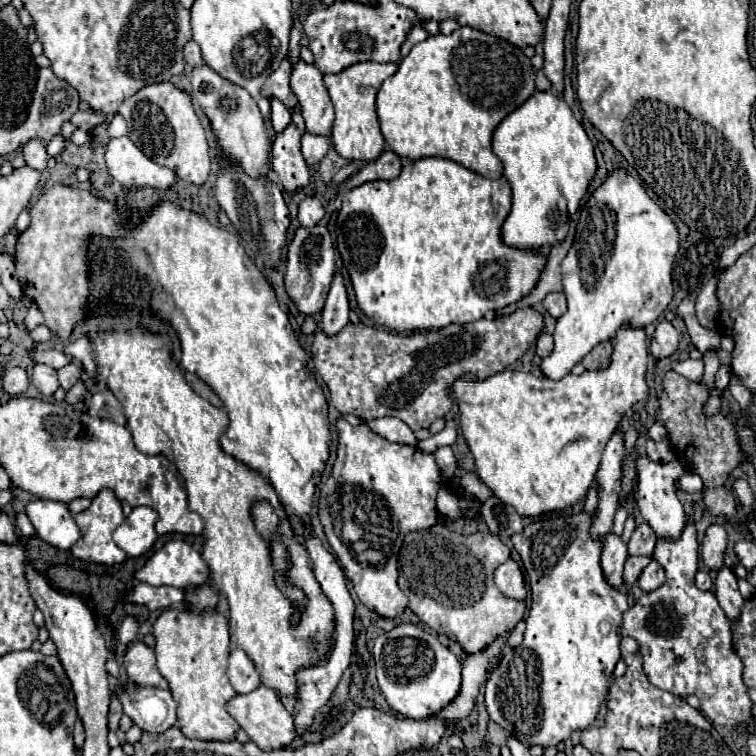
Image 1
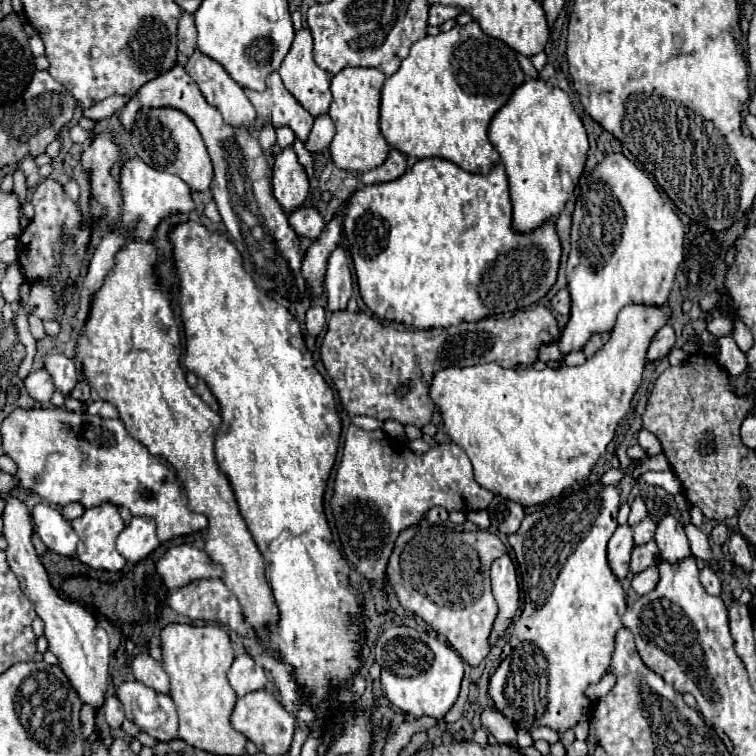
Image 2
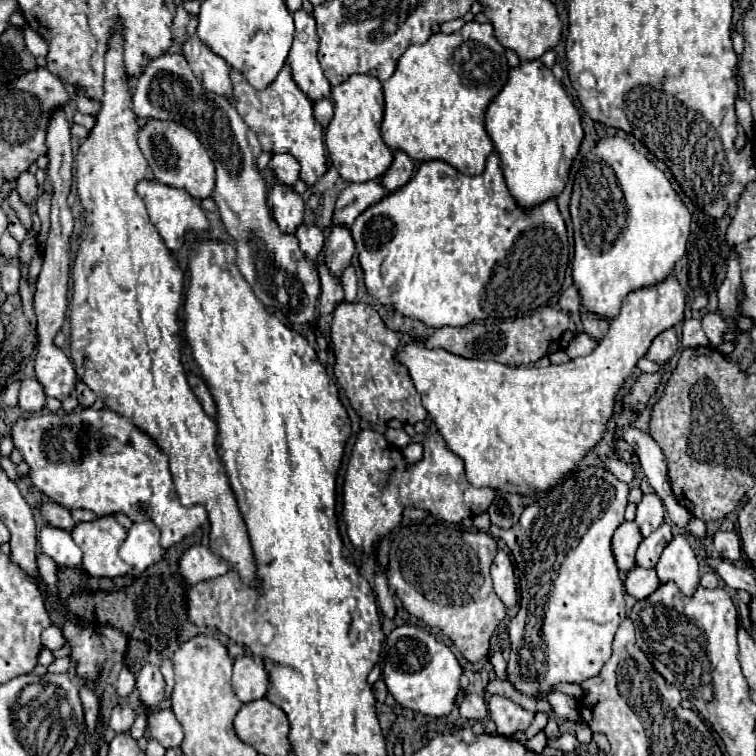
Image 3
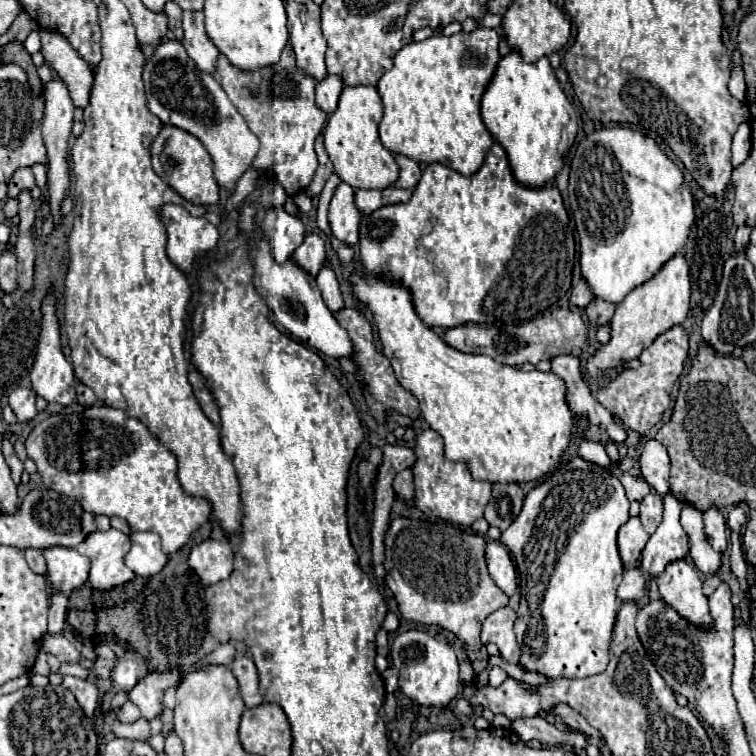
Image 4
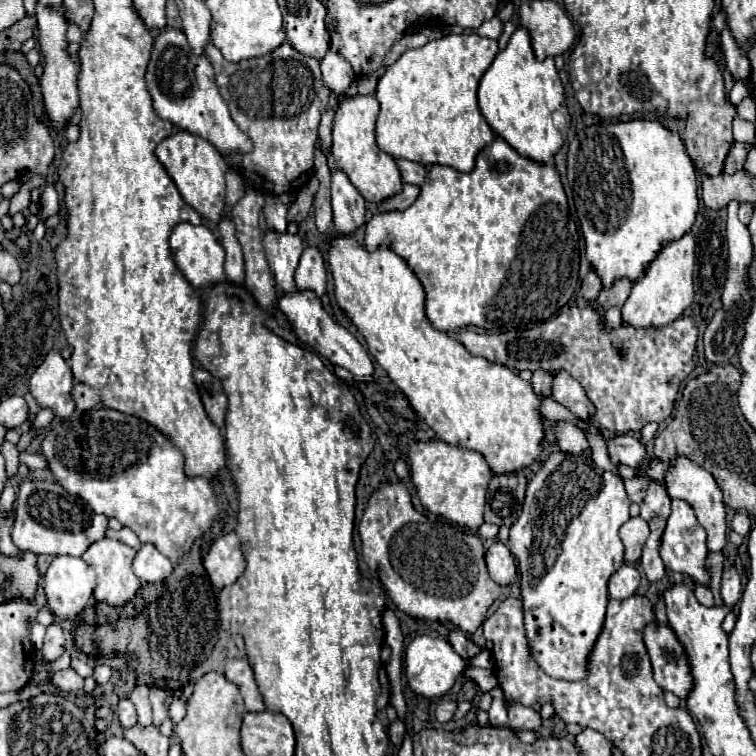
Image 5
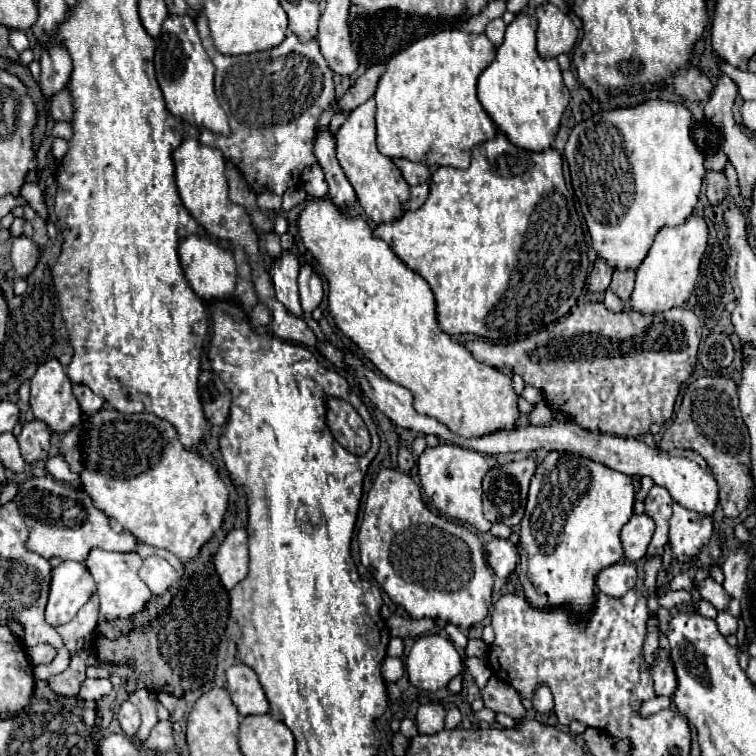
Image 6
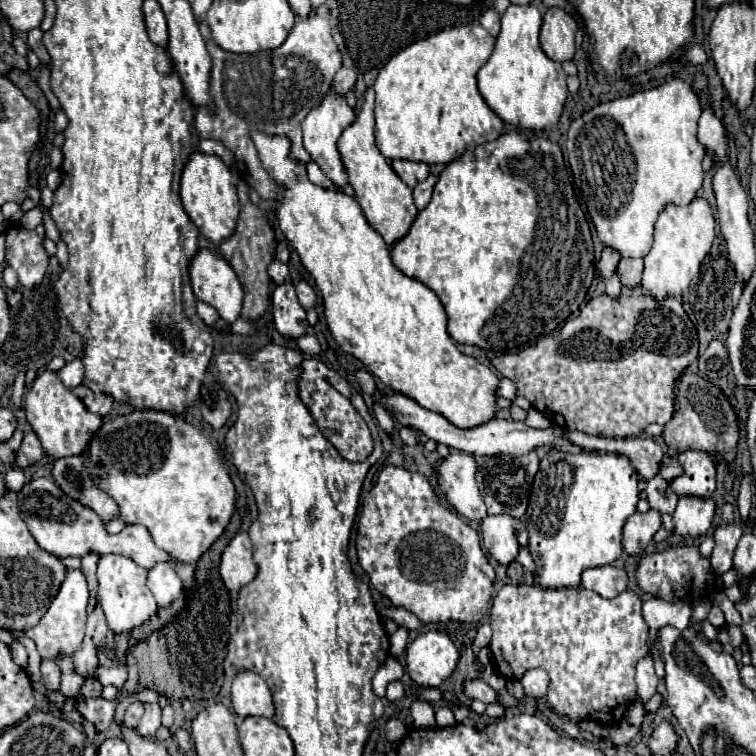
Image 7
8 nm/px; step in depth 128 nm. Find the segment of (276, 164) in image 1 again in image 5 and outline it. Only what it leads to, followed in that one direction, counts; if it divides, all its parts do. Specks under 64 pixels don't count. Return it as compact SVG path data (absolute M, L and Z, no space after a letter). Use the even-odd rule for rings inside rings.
M268 230L262 238L262 244L276 284L280 284L284 292L294 292L296 290L294 272L296 272L300 254L304 250L302 238L298 234L288 234L288 232L280 234L280 232Z

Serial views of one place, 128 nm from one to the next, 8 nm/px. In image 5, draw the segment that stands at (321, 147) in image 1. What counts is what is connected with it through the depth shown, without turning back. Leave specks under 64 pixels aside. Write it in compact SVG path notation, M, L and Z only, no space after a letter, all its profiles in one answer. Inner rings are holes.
M328 50L328 54L320 62L320 68L322 68L324 84L328 84L328 90L338 96L346 94L346 90L350 88L350 84L354 80L352 66L338 52Z

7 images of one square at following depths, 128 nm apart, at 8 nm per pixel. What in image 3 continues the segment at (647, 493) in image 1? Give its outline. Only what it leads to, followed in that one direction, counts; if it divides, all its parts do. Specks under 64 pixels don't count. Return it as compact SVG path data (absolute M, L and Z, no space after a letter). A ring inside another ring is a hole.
M674 534L674 538L666 544L660 562L656 564L656 572L662 582L674 580L682 594L694 594L700 580L700 572L696 554L684 534Z

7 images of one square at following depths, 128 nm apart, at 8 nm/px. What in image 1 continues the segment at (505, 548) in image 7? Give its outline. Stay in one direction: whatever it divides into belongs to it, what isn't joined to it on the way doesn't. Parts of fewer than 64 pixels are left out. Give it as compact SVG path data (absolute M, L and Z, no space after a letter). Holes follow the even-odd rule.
M510 558L504 564L500 564L496 568L496 586L500 588L500 592L508 598L516 598L516 600L524 600L526 598L526 582L524 582L524 574L520 570L520 566Z

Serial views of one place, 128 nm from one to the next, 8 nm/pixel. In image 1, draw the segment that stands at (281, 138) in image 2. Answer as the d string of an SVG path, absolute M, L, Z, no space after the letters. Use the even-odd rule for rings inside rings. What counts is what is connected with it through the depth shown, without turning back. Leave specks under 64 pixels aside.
M272 96L272 98L268 98L268 100L270 100L270 106L272 106L272 110L270 110L272 126L274 126L274 130L276 130L276 132L282 132L282 130L288 126L288 122L292 120L290 110L288 110L284 104L280 104L280 100L276 100L274 96Z

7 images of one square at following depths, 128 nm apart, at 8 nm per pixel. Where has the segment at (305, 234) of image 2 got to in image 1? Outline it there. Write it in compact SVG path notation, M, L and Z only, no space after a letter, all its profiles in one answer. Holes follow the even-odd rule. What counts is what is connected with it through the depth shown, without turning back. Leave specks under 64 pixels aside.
M306 196L298 206L298 220L304 228L318 224L324 218L324 208L316 196Z

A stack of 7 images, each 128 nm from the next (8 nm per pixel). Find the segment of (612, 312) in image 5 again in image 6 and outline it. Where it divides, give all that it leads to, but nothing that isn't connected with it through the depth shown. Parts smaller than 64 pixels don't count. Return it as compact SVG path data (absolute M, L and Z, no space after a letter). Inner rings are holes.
M606 290L606 294L604 294L604 306L606 306L610 312L622 312L622 310L624 310L622 300L620 300L616 294L612 294L610 290Z

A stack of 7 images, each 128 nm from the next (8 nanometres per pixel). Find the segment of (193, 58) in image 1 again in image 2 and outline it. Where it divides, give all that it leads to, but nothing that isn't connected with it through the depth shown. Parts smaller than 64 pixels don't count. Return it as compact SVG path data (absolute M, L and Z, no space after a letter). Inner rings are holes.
M182 14L180 24L178 24L178 50L184 56L192 56L196 50L196 28L194 28L194 20L190 14Z

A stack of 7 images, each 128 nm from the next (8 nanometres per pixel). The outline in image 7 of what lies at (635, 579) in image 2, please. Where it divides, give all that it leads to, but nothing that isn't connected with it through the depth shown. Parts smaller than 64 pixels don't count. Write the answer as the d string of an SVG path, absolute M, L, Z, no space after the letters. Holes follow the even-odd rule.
M612 564L600 566L600 568L590 568L582 574L582 588L594 590L604 598L616 598L622 594L628 586L628 572L622 568L616 568Z

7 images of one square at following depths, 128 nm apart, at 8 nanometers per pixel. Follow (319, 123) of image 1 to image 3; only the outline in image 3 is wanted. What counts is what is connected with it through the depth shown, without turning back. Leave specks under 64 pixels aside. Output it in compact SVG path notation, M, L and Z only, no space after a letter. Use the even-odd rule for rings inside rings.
M304 10L294 12L294 22L296 22L296 34L294 34L294 42L292 42L288 60L286 60L290 64L292 80L296 80L296 86L312 102L330 98L332 86L326 80L320 68L320 62L316 58L316 52L318 52L316 22Z

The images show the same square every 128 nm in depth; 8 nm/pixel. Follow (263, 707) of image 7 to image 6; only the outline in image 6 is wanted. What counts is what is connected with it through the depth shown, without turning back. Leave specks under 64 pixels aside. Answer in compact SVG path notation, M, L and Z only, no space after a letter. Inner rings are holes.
M234 664L226 670L226 678L226 690L242 716L268 712L270 706L266 694L252 668L248 668L246 664Z

